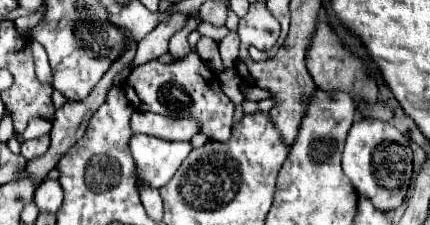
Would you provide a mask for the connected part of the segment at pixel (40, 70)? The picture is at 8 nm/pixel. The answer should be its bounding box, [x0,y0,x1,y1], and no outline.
[30,40,52,84]

